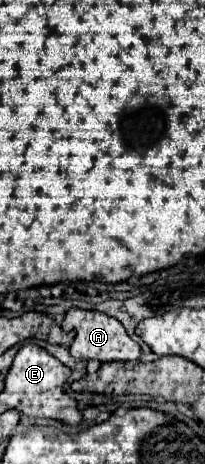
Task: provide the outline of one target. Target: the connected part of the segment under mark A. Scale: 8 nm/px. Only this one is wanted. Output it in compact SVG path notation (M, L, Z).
M72 307L64 321L62 329L74 329L76 337L70 345L70 355L76 359L98 359L98 361L136 361L140 357L140 345L124 331L122 323L118 319L112 319L110 315L104 315L100 311L86 311Z

